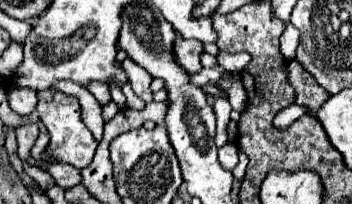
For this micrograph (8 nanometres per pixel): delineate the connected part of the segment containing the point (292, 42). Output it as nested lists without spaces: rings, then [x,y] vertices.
[[[293,24],[285,26],[285,32],[281,36],[281,54],[285,56],[287,62],[295,60],[295,50],[299,46],[299,30],[295,30]]]

